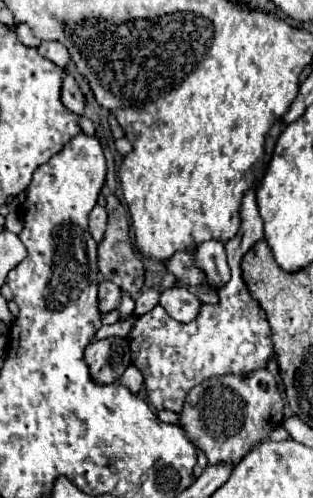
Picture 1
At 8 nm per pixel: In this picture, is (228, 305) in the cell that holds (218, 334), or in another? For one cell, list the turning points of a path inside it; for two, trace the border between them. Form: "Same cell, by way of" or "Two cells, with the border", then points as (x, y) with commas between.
Same cell, by way of (229, 331), (237, 315)

